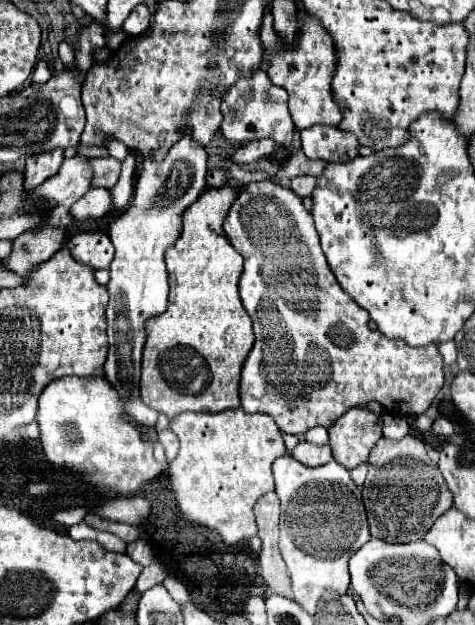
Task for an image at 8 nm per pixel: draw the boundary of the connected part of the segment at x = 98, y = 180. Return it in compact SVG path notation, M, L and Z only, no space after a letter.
M114 157L108 159L94 159L92 161L92 169L94 169L94 179L92 179L92 187L104 187L104 189L112 189L118 181L118 173L120 173L120 161Z

